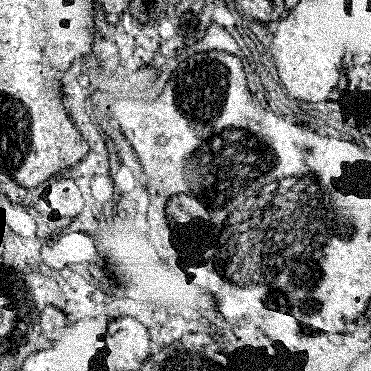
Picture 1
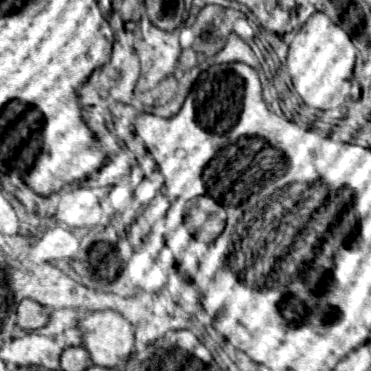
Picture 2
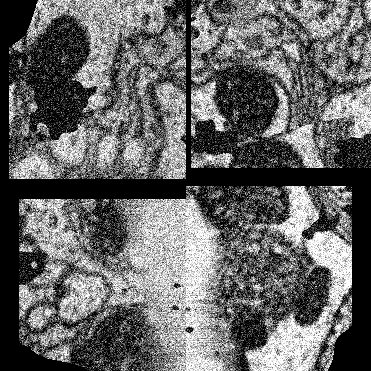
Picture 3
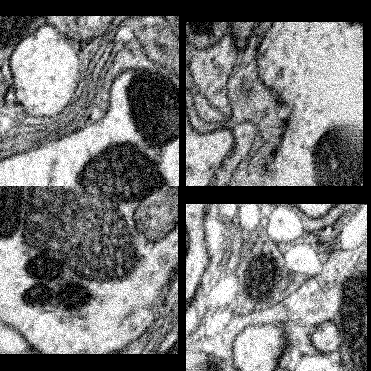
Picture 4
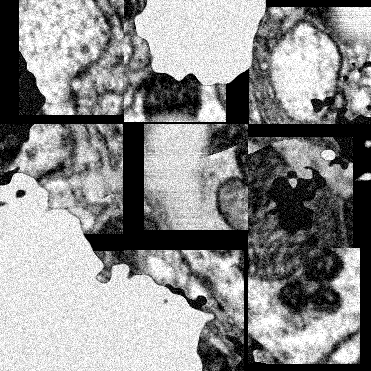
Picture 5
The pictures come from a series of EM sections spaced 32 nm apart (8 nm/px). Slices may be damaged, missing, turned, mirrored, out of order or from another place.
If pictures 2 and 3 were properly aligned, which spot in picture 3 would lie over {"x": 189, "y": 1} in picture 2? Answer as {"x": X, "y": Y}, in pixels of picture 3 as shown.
{"x": 251, "y": 4}

